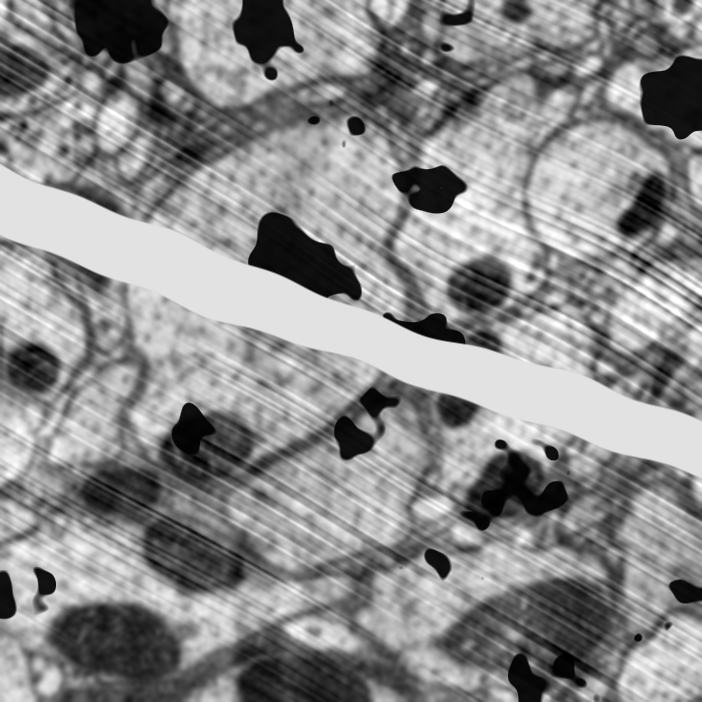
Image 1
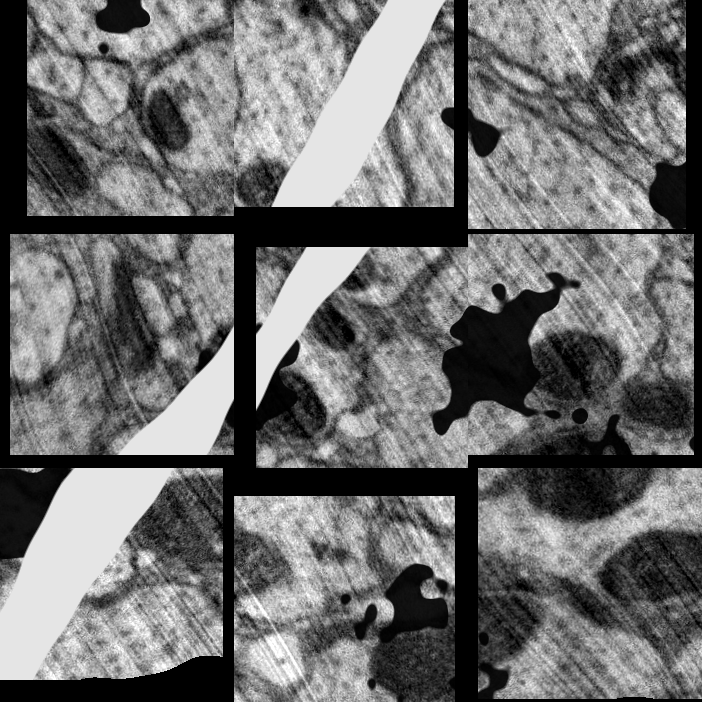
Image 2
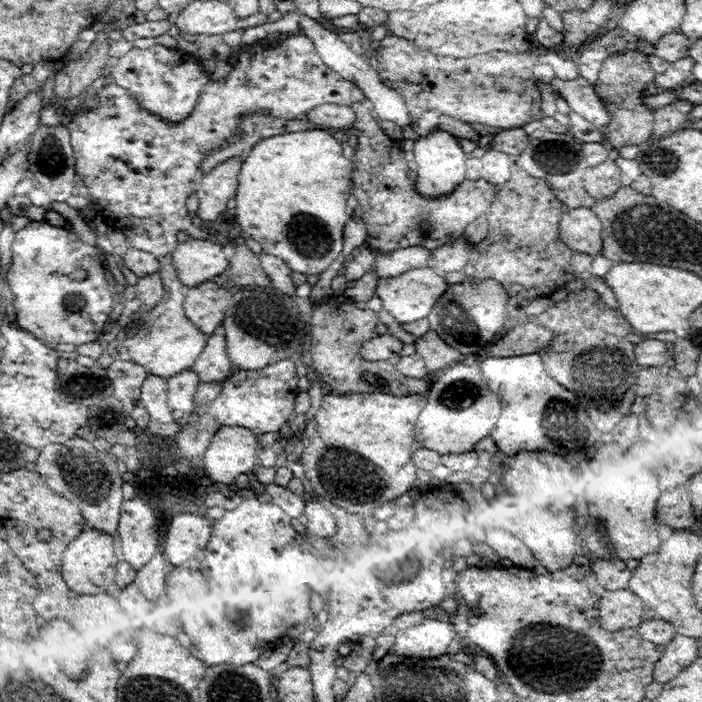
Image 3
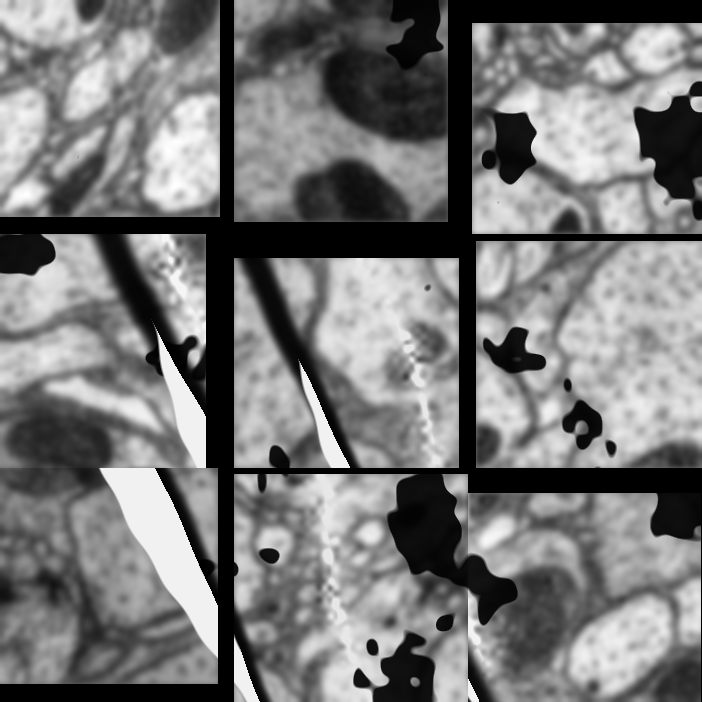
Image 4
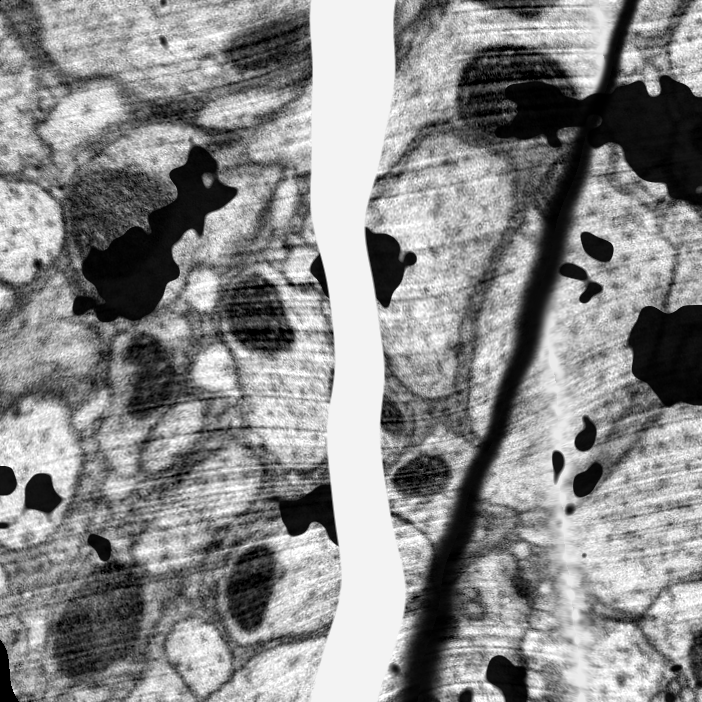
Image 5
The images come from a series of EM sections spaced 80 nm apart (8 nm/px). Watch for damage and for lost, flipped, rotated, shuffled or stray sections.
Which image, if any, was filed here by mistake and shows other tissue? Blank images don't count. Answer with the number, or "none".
3

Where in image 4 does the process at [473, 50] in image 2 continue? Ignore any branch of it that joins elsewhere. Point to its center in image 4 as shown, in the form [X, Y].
[263, 632]

